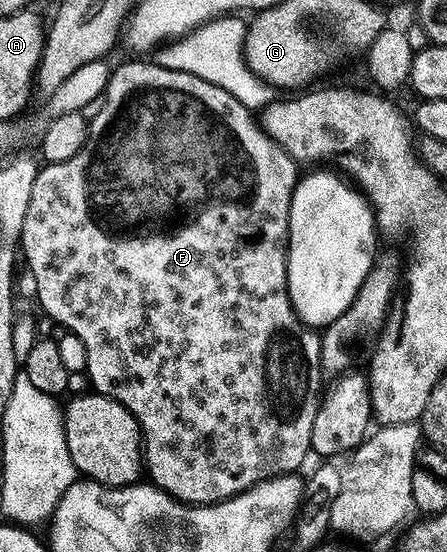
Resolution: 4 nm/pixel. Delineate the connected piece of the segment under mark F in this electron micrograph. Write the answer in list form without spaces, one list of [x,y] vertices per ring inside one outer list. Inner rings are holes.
[[[150,59],[134,60],[138,61],[126,61],[115,73],[113,70],[109,74],[106,91],[101,98],[103,107],[96,116],[89,118],[86,141],[80,147],[80,151],[76,151],[76,155],[72,155],[72,159],[46,163],[39,168],[36,183],[32,183],[32,199],[28,203],[28,215],[24,215],[20,253],[24,258],[24,265],[26,261],[31,275],[34,276],[34,293],[38,296],[43,311],[52,320],[59,321],[64,328],[71,329],[82,340],[82,345],[86,348],[84,372],[93,392],[121,401],[123,407],[138,420],[138,427],[144,438],[144,465],[148,470],[148,477],[150,473],[149,480],[158,488],[165,490],[166,493],[171,493],[178,500],[187,501],[190,505],[215,505],[217,501],[226,501],[229,497],[236,496],[237,493],[251,489],[253,485],[267,481],[269,477],[297,474],[298,468],[305,463],[306,456],[311,456],[312,453],[310,440],[312,439],[313,420],[316,419],[320,390],[324,385],[324,374],[320,363],[322,338],[311,326],[298,318],[298,312],[295,311],[294,305],[290,301],[290,292],[286,282],[286,251],[290,239],[290,204],[294,186],[298,184],[300,169],[296,162],[262,130],[259,118],[251,110],[246,109],[244,103],[239,99],[234,99],[222,87],[205,82],[204,79],[186,74],[184,71],[168,70],[166,67],[156,66]]]

